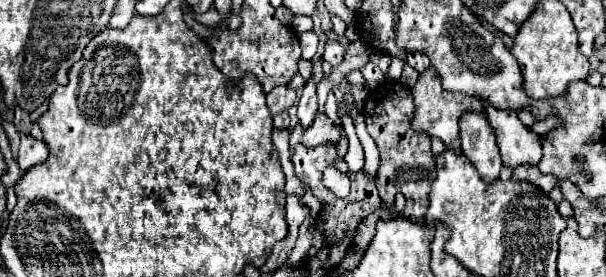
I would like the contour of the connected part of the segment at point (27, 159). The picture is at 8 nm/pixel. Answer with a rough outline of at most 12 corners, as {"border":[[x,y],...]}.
{"border":[[21,134],[17,158],[21,172],[43,162],[49,150],[43,140]]}

